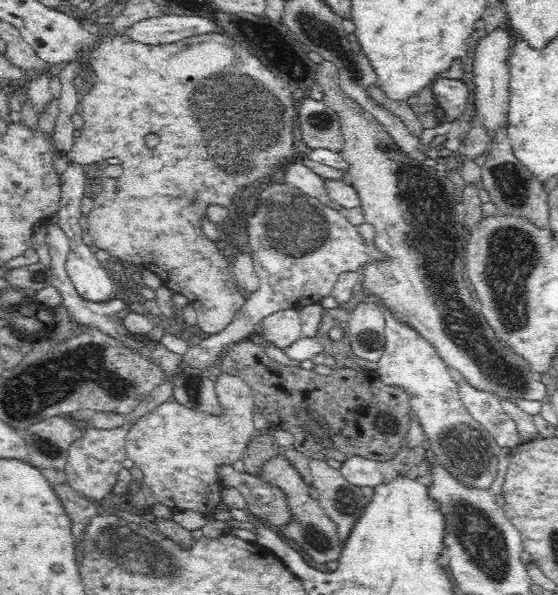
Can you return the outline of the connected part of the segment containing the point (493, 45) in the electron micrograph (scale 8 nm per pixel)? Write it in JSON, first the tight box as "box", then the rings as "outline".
{"box":[473,29,512,137],"outline":[[[500,29],[490,32],[486,37],[480,39],[475,46],[473,81],[475,84],[476,102],[473,108],[484,116],[482,124],[487,127],[490,137],[493,137],[495,135],[494,132],[500,129],[504,129],[505,132],[507,124],[505,111],[508,110],[507,78],[509,74],[507,74],[505,60],[509,55],[509,46],[512,43],[512,32]]]}

